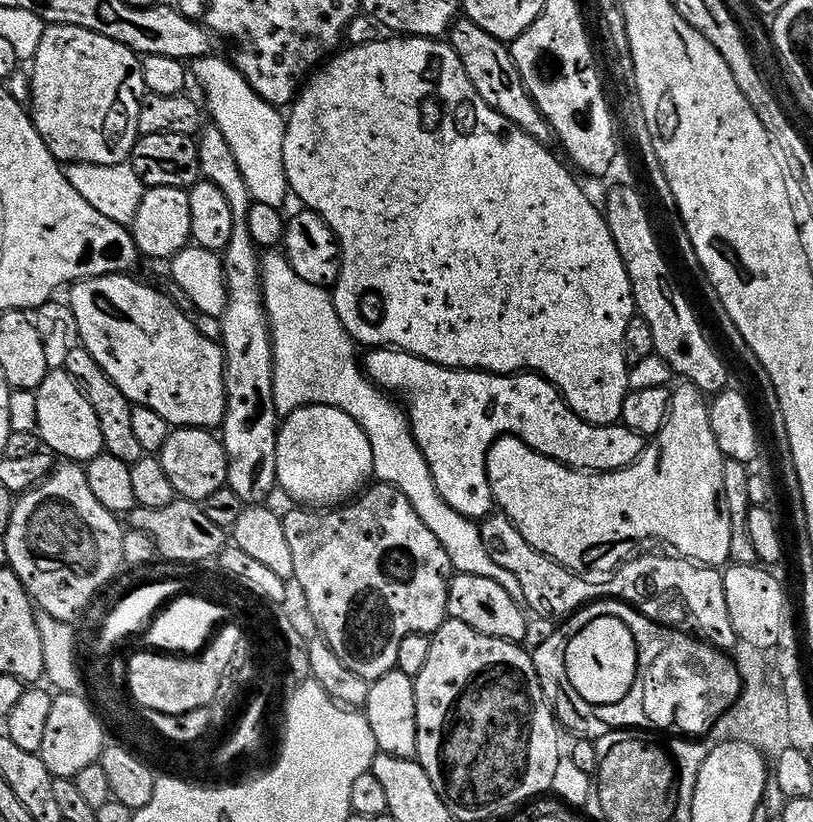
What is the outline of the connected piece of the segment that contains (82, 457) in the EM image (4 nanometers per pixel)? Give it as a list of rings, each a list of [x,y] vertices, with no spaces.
[[[63,366],[49,367],[41,384],[34,389],[38,402],[38,418],[36,431],[40,435],[41,445],[47,451],[68,462],[86,462],[104,451],[102,429],[98,427],[98,417],[90,402],[86,402],[86,394],[78,390],[74,378],[66,374]]]

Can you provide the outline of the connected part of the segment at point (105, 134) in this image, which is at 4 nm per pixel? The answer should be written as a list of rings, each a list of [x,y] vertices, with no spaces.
[[[49,24],[45,27],[42,38],[38,38],[37,50],[34,51],[30,59],[30,75],[28,85],[30,86],[30,115],[32,124],[38,130],[42,142],[46,142],[46,150],[61,165],[70,164],[122,164],[131,157],[132,147],[137,138],[138,110],[140,109],[140,99],[144,97],[144,83],[142,82],[141,57],[132,52],[120,42],[114,42],[111,38],[106,38],[103,34],[95,33],[94,30],[82,29],[81,26]]]

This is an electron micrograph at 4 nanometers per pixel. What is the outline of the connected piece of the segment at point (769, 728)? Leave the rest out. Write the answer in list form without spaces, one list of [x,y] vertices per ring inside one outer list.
[[[737,640],[730,656],[739,672],[741,682],[740,694],[737,696],[735,702],[719,716],[713,725],[713,733],[716,732],[715,739],[717,741],[730,740],[746,742],[770,756],[771,754],[774,754],[773,756],[785,755],[791,749],[789,744],[790,737],[786,702],[781,691],[774,684],[772,686],[768,682],[768,670],[770,674],[770,666],[767,653],[763,649],[751,645],[750,642]]]

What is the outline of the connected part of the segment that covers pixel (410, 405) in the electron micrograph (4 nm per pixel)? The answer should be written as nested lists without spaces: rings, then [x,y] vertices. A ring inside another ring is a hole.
[[[376,346],[365,352],[368,353],[364,360],[362,356],[363,371],[369,380],[402,401],[412,437],[416,439],[418,450],[422,450],[426,458],[426,466],[430,466],[434,486],[442,494],[444,501],[454,506],[454,510],[458,510],[458,514],[463,516],[483,518],[490,511],[488,471],[485,470],[484,463],[488,461],[490,446],[500,436],[517,436],[522,442],[526,442],[526,446],[585,472],[613,472],[627,468],[644,450],[645,437],[639,436],[625,424],[592,424],[589,420],[583,420],[565,402],[557,388],[538,372],[525,370],[505,374],[481,372],[474,368],[447,368],[423,360],[413,352],[402,352],[391,346]]]

